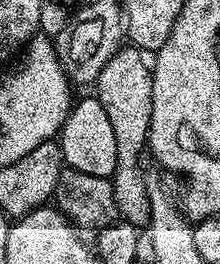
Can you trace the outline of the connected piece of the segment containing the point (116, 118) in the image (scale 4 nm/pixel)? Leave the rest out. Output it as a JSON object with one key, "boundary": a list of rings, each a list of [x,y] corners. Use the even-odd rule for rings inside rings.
{"boundary":[[[132,45],[119,48],[109,59],[94,84],[94,95],[104,107],[115,130],[116,169],[111,175],[113,196],[119,216],[136,228],[145,228],[151,217],[149,184],[142,175],[142,153],[145,154],[150,134],[153,72],[144,61],[143,52]]]}

